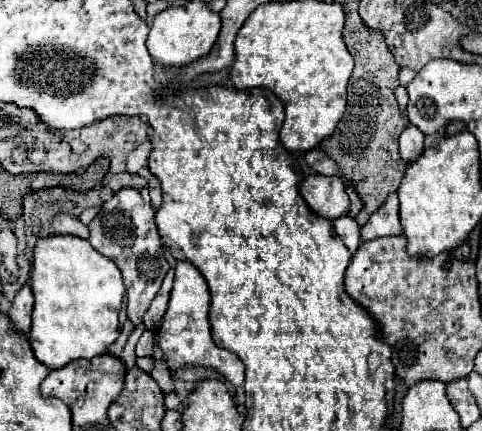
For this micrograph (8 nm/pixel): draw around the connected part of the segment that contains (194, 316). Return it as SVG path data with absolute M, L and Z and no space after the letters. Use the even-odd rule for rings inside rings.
M177 261L169 305L161 319L161 325L157 329L159 347L161 347L163 357L171 371L175 371L179 367L197 367L197 365L211 367L211 369L219 371L235 387L239 387L239 385L243 385L243 379L245 379L245 367L237 355L233 355L231 351L219 349L213 343L211 323L209 323L209 307L211 307L211 295L209 295L203 275L189 261Z

